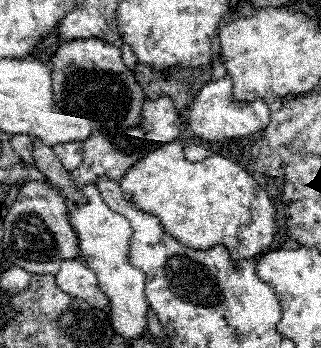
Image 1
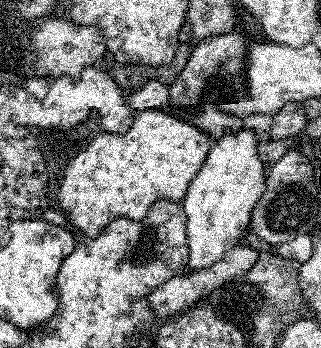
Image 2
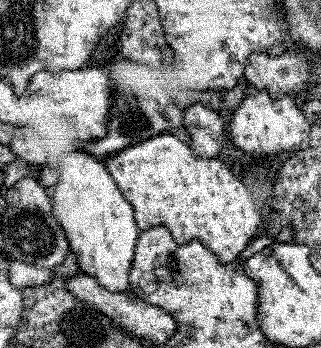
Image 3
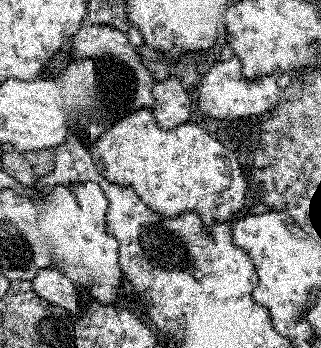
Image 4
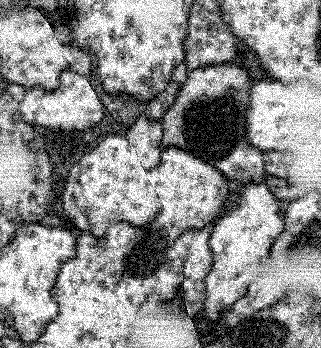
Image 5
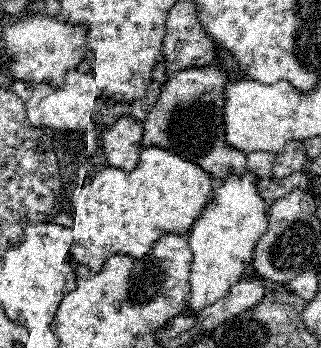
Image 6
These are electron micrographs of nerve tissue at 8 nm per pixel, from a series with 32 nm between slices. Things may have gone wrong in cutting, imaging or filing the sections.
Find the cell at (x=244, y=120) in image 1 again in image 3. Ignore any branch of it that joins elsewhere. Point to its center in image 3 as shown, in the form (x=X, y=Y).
(x=262, y=127)

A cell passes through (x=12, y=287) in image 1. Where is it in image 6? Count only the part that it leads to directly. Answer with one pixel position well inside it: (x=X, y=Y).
(x=305, y=285)

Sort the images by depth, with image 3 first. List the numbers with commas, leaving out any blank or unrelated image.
3, 2, 6, 5, 4, 1

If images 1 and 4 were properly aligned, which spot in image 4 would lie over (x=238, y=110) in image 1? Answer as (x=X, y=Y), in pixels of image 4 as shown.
(x=246, y=89)

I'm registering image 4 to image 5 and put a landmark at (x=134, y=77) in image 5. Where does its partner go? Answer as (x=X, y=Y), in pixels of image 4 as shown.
(x=180, y=37)

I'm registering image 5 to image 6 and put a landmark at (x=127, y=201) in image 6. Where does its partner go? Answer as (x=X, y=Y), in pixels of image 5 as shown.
(x=131, y=169)

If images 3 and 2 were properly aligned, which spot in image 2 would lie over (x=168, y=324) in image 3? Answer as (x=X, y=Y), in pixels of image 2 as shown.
(x=152, y=299)

